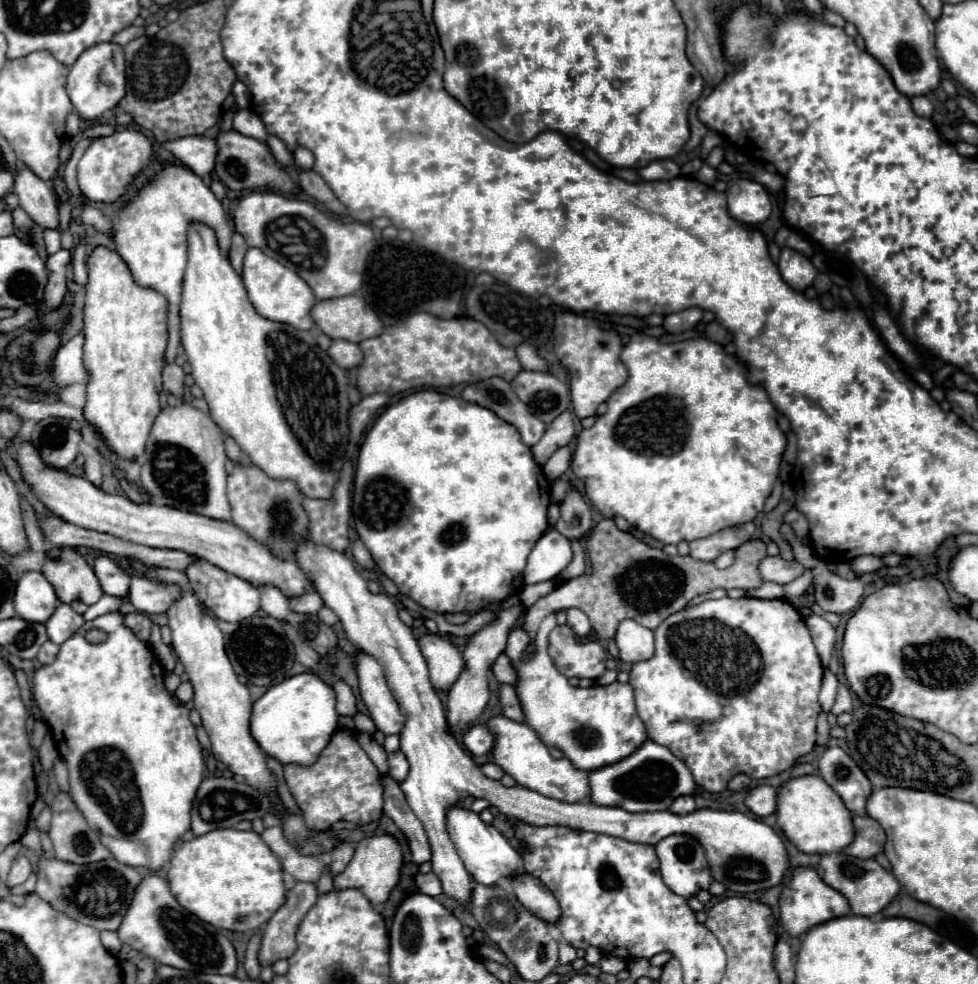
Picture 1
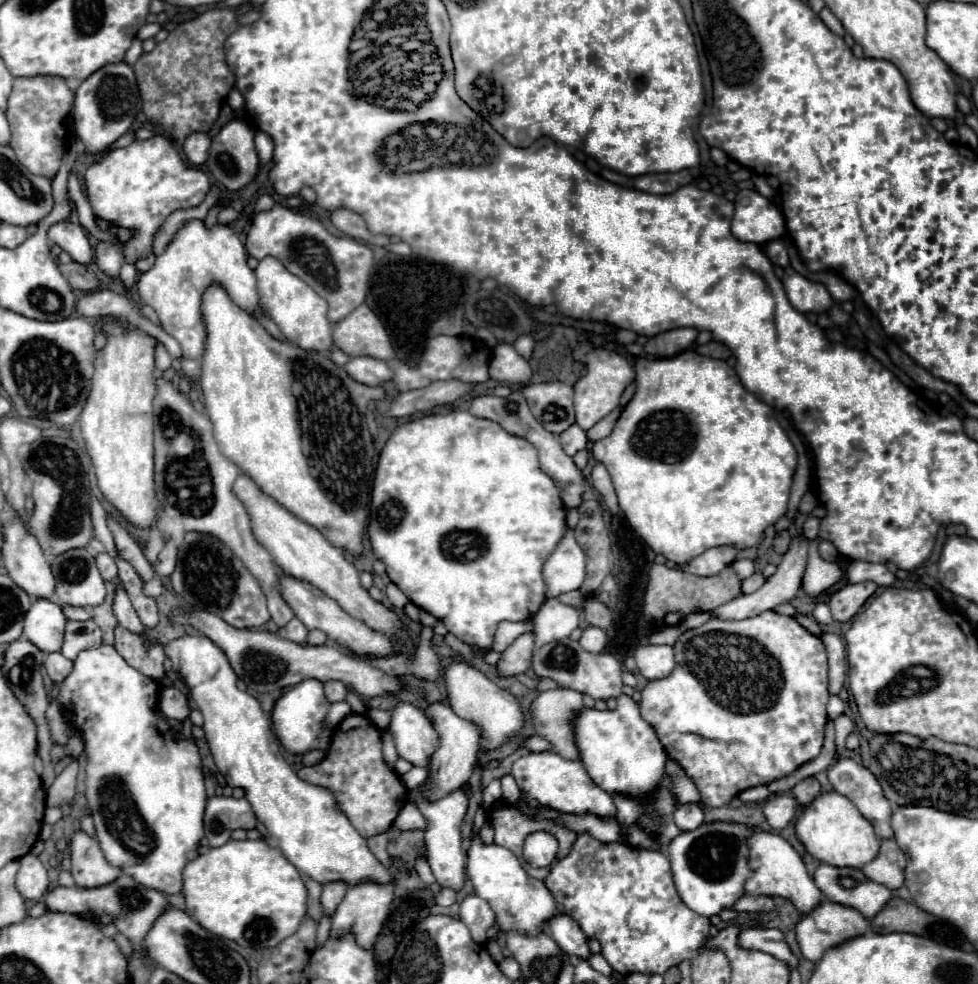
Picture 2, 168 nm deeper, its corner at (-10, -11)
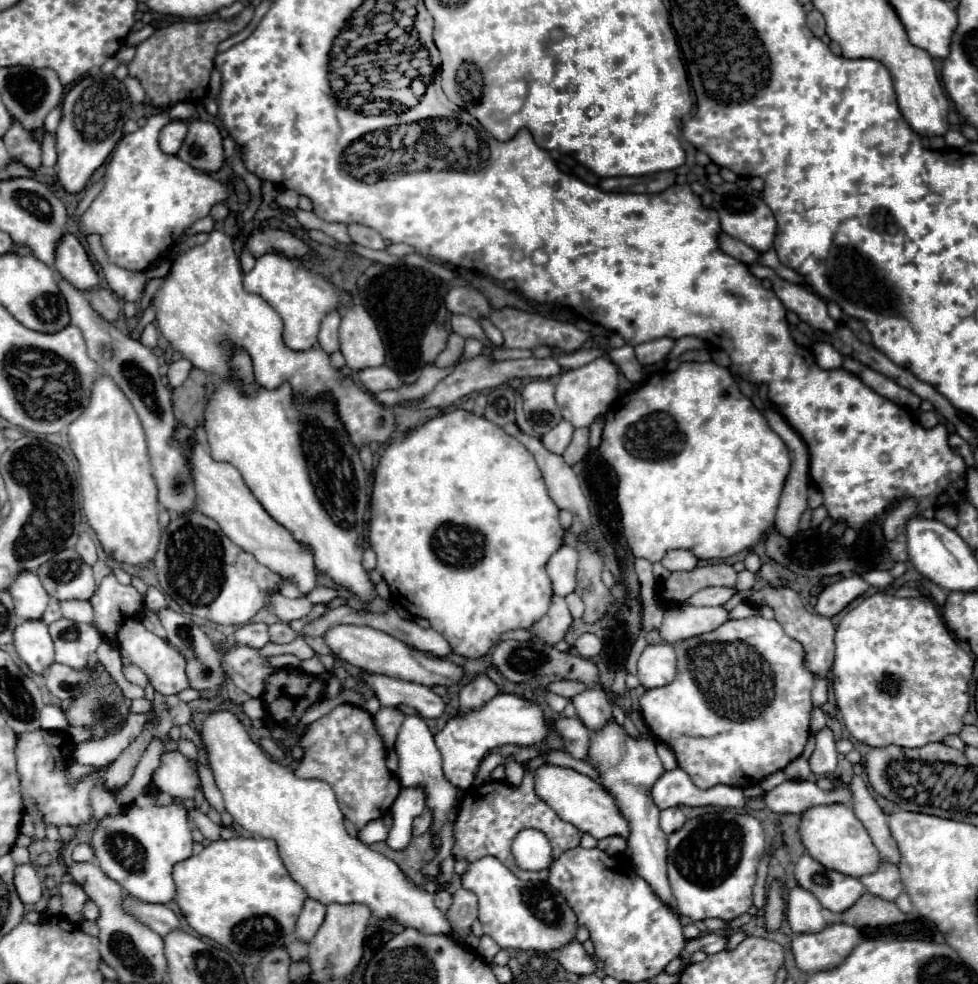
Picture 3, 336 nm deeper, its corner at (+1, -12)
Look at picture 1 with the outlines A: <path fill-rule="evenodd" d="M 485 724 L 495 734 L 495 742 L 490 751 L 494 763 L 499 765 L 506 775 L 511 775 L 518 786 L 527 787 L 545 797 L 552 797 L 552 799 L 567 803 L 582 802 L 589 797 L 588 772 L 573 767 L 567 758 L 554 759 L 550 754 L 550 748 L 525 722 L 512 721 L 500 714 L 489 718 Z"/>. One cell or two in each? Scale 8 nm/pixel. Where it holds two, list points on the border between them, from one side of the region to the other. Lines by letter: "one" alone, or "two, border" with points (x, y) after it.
A: one

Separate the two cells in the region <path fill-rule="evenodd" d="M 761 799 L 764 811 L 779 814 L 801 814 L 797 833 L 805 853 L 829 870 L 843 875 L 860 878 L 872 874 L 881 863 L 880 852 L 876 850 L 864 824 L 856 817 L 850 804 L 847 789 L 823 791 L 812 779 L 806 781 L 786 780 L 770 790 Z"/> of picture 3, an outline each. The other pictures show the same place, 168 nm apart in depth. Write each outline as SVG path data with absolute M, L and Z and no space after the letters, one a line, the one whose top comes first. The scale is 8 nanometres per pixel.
M812 779L806 781L786 780L770 790L761 799L764 811L770 810L779 814L802 814L814 805L829 805L829 803L844 803L849 805L850 794L847 789L840 788L823 791Z
M850 803L814 805L806 809L800 816L797 833L802 846L805 847L805 853L829 870L860 878L872 874L881 863L880 852L876 850L864 824L856 817Z

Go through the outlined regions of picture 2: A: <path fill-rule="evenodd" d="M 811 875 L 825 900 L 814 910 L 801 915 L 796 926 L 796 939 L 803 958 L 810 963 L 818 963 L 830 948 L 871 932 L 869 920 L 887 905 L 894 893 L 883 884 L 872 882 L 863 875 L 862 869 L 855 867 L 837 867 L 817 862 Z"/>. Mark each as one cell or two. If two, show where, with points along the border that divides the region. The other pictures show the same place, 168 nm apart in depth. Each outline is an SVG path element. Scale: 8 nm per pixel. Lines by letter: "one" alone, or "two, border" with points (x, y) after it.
A: two, border (825, 900), (853, 907), (868, 920)

